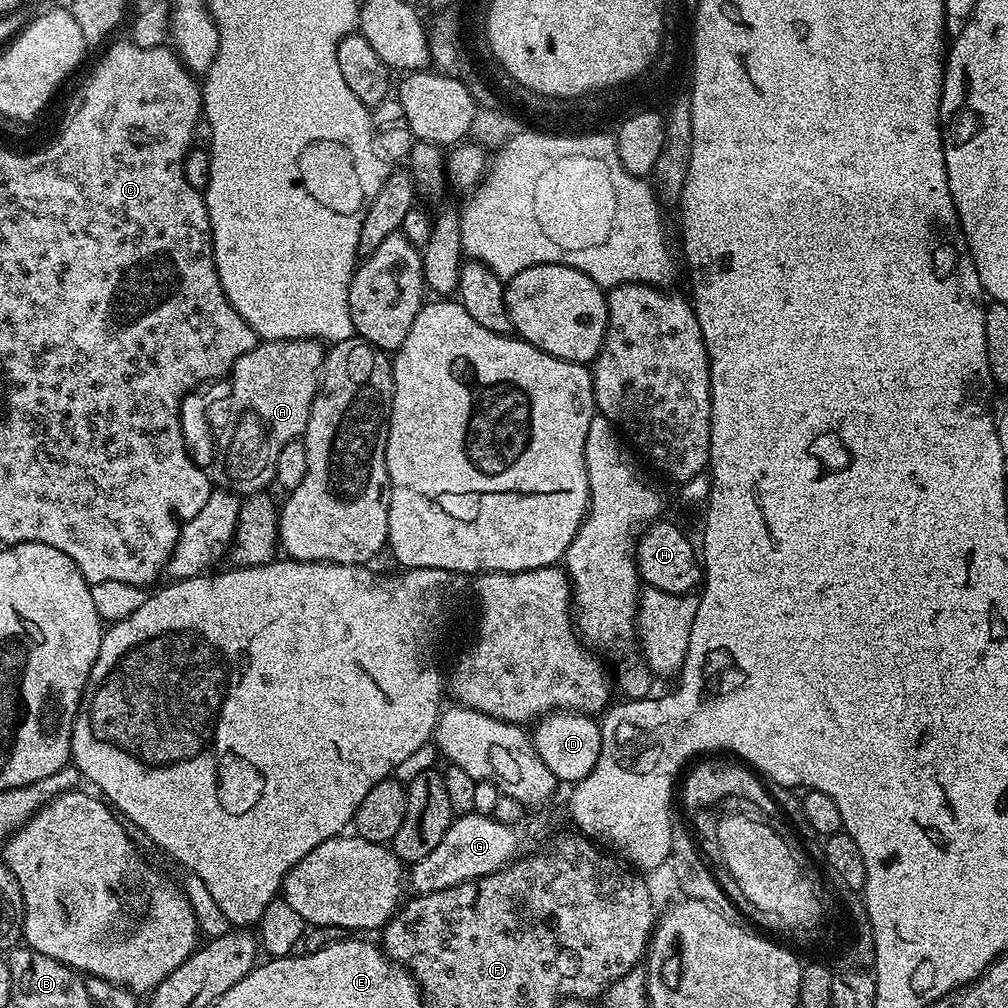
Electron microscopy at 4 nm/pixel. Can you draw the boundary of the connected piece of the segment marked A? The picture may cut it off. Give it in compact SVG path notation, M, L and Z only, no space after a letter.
M265 340L234 362L230 373L232 400L244 404L245 416L235 421L227 441L228 480L232 483L228 484L232 492L244 498L255 496L275 481L282 446L301 439L308 425L312 403L320 389L325 355L325 345L318 340Z

